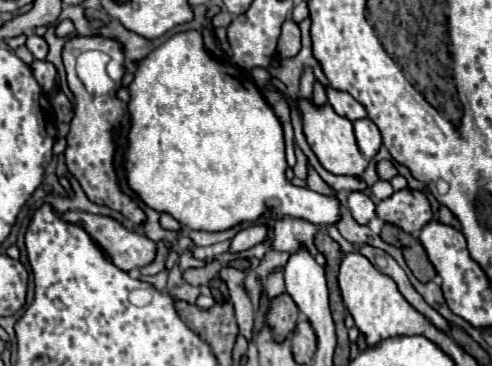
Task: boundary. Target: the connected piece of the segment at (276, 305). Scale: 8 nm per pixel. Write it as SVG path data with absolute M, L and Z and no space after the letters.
M282 294L280 298L276 298L272 302L272 310L266 316L276 340L286 338L286 334L294 328L296 318L298 318L298 306L288 294Z

